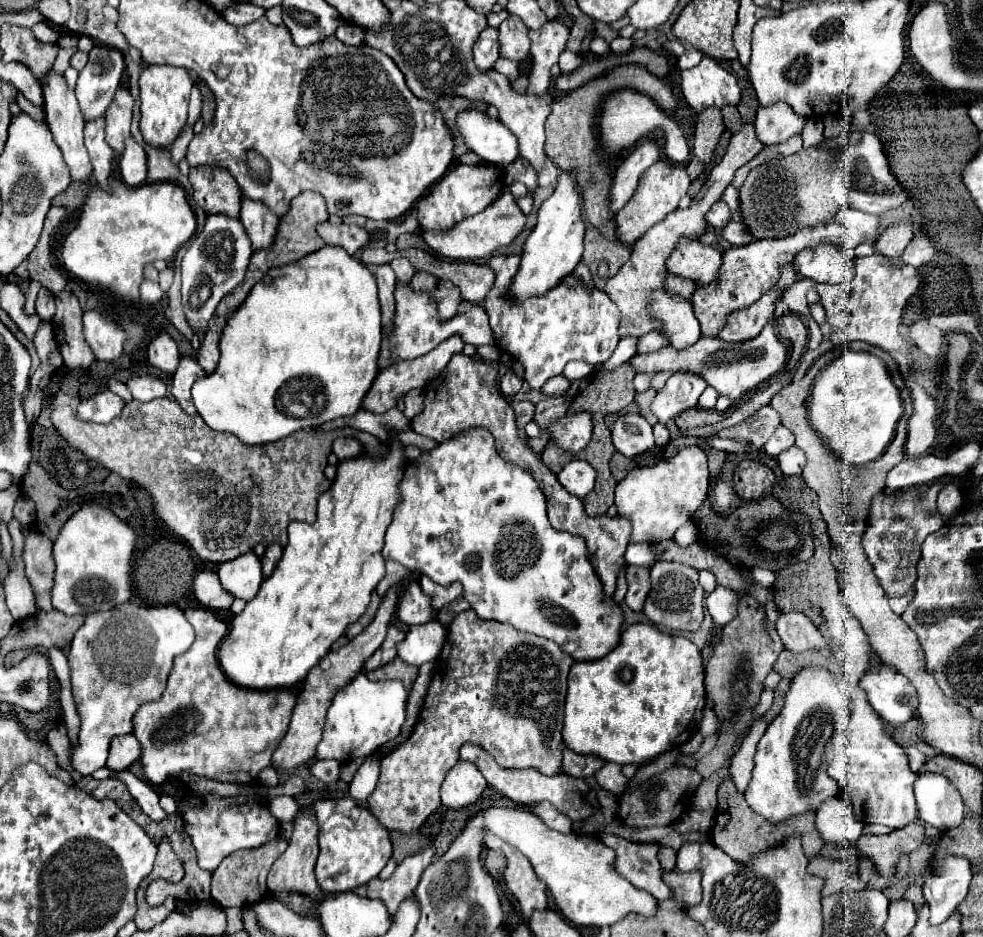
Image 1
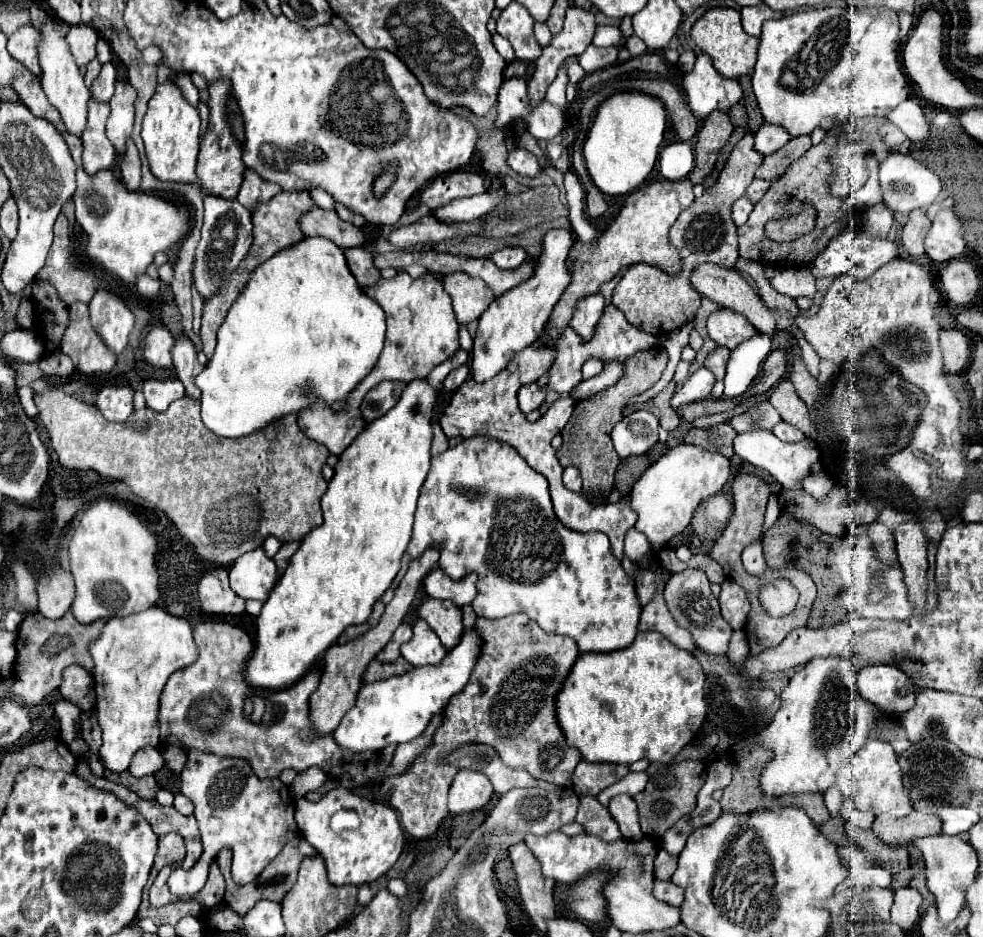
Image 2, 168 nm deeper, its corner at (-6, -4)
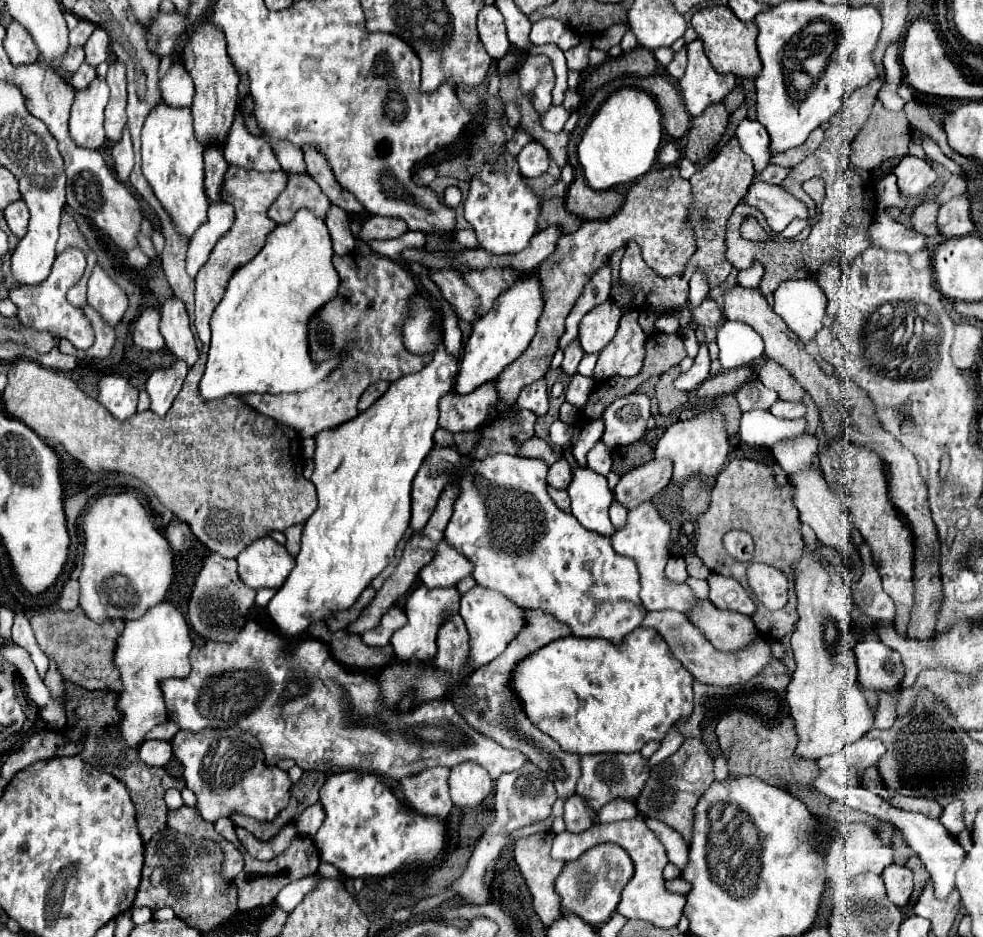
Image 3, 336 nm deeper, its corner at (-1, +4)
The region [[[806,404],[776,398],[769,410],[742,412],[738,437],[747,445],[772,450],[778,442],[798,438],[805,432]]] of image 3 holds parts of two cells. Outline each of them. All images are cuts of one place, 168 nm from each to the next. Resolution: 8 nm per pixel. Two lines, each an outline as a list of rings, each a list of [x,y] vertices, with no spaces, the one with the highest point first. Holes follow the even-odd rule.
[[[776,398],[775,403],[768,410],[778,419],[802,419],[805,416],[806,404],[801,401],[790,401]]]
[[[753,409],[742,412],[738,437],[747,445],[772,450],[778,442],[798,438],[807,425],[804,418],[778,419],[768,410]]]

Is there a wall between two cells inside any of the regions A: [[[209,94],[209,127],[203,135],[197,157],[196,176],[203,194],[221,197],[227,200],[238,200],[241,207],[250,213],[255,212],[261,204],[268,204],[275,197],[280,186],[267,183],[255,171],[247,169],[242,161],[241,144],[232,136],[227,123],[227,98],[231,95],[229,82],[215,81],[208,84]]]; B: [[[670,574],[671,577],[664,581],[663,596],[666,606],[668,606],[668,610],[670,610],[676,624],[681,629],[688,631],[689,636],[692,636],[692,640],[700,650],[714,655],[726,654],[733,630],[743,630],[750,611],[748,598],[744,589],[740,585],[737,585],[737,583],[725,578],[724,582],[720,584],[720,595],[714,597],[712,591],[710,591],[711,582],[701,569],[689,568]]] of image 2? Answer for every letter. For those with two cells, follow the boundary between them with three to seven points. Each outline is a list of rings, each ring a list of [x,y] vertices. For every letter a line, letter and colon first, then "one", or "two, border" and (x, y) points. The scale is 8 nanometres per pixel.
A: two, border (246, 168), (243, 172), (243, 180), (239, 185), (237, 199)
B: two, border (717, 597), (720, 614), (733, 629)

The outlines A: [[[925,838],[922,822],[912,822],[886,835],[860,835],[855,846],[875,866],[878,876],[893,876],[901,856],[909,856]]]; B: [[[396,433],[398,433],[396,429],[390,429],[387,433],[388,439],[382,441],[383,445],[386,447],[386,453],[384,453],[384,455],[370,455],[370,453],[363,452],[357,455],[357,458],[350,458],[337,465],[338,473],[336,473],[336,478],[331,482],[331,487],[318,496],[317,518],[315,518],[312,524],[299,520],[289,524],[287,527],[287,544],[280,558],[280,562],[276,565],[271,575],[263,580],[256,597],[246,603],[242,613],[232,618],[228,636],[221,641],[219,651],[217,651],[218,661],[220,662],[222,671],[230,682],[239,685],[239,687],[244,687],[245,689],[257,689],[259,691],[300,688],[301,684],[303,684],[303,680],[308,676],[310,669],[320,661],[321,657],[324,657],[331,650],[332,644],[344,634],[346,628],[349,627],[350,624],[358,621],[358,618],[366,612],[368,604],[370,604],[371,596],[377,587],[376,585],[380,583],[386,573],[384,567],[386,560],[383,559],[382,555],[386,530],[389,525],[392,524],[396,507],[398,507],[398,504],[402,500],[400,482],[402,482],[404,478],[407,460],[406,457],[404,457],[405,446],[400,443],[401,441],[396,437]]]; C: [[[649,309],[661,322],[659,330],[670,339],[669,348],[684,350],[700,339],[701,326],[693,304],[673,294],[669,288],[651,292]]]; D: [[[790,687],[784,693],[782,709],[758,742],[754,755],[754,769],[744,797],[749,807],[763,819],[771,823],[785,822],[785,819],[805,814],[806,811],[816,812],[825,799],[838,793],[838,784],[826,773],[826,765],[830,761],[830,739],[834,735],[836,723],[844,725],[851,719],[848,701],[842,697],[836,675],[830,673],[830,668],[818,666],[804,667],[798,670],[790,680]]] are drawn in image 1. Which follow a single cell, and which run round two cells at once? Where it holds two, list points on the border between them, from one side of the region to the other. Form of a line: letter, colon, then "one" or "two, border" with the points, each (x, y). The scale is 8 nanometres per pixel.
A: one
B: one
C: one
D: one

